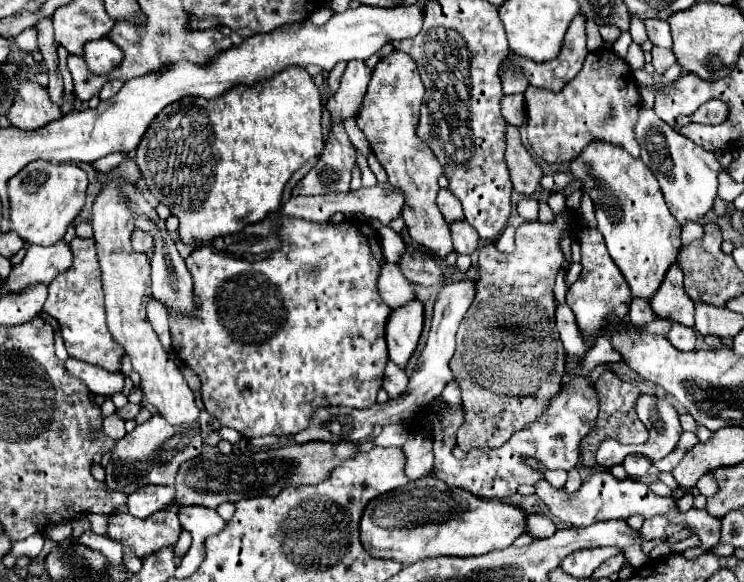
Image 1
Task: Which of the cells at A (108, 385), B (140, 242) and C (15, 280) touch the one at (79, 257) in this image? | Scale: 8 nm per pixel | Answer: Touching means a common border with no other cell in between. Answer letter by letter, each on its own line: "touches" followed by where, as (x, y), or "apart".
A: touches (94, 364)
B: apart
C: touches (69, 267)

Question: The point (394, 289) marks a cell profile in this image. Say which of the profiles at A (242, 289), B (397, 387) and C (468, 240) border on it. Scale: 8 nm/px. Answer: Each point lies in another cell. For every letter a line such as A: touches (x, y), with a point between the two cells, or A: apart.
A: touches (377, 289)
B: apart
C: apart

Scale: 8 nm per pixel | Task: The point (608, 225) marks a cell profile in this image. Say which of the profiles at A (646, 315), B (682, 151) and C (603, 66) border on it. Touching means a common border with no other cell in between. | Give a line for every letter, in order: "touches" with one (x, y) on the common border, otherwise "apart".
A: touches (641, 298)
B: touches (661, 191)
C: touches (607, 144)

